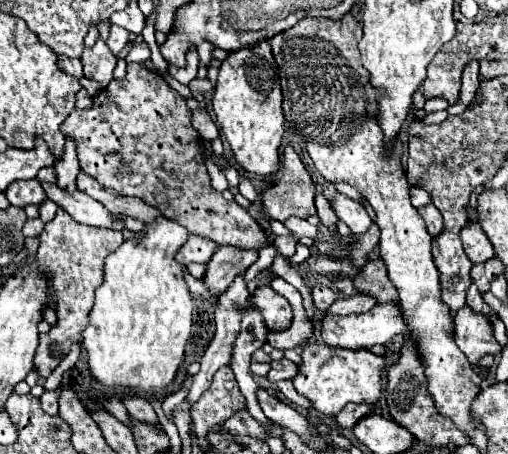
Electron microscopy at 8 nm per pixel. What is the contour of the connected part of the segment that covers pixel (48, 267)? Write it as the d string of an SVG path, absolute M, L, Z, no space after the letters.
M58 208L54 220L50 220L42 234L38 236L40 246L36 252L36 264L46 274L56 304L56 324L50 326L50 332L40 334L40 346L34 356L34 366L40 376L48 376L62 358L72 350L72 346L82 342L82 332L90 322L90 310L94 306L94 290L104 280L104 260L112 254L122 242L122 232L106 228L90 228L74 222L66 210Z

